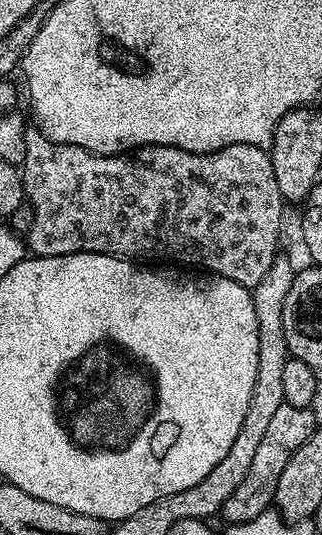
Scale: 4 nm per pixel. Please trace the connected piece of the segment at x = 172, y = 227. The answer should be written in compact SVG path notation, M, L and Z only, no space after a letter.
M37 127L28 128L25 135L25 159L21 166L23 175L23 192L26 200L33 207L33 227L25 235L25 244L36 257L56 257L57 255L73 255L74 253L104 253L110 257L134 259L143 263L174 263L179 267L200 265L200 270L208 274L233 279L233 283L241 283L246 289L254 290L261 279L265 279L265 271L275 262L279 244L279 228L285 212L285 202L278 190L276 176L273 171L271 154L266 148L258 145L230 145L221 147L212 153L190 153L177 147L164 145L144 145L143 148L114 157L102 157L99 153L90 153L76 145L62 145L51 141Z

